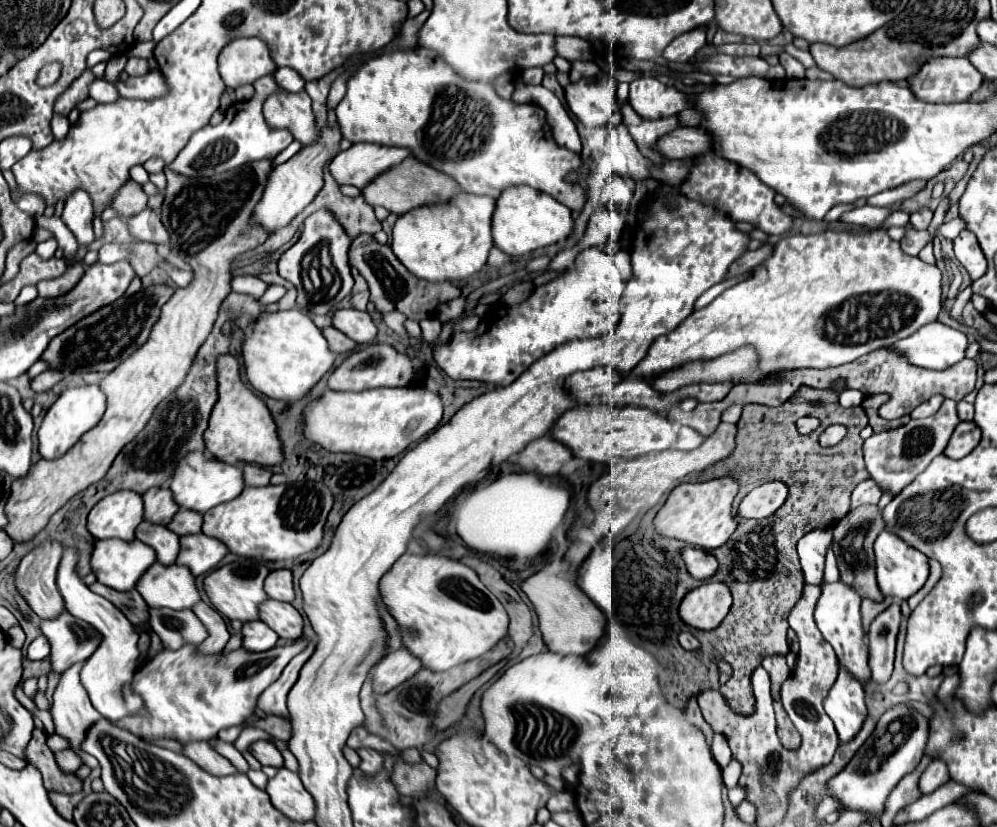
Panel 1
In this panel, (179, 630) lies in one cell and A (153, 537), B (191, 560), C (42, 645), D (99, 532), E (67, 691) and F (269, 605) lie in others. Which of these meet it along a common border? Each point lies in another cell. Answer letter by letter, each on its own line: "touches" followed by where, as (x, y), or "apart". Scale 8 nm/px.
A: apart
B: apart
C: apart
D: apart
E: apart
F: apart

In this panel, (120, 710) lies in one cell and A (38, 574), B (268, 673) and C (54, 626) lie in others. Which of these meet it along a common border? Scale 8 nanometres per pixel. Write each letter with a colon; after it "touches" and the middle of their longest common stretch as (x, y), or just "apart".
A: touches (56, 581)
B: touches (138, 695)
C: touches (89, 626)

